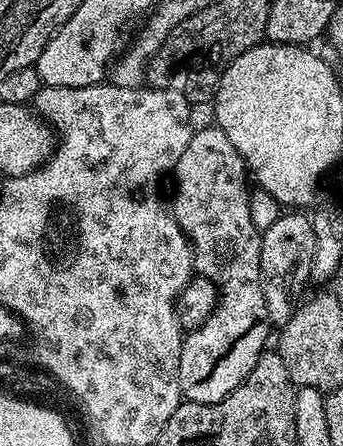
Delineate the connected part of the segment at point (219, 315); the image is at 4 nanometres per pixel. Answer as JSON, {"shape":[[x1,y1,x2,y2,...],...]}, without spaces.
{"shape":[[215,126,209,128,197,127,193,131,190,138,190,146,186,146,186,150,182,150,182,158,178,158,174,169,174,177,176,176,176,197,170,200,170,211,176,217,178,226,184,235,188,238,188,243,192,246,192,262,195,271,201,276,205,276,208,280,212,280,216,284,218,299,216,302,216,310,210,314,210,318,206,318,206,322,202,322,202,326,191,329,185,335,184,345,180,351,180,365,178,366,178,374,180,375,180,394,185,401,193,400,199,404,213,404,214,402,222,402,222,398,226,398,237,386,244,383,253,375,252,372,256,368,256,363,260,360,260,355,264,352,264,343,268,340,268,331,270,325,268,315,266,314,266,298,262,294,262,278,260,277,260,237,261,233,254,226,253,220,250,218,250,176,244,166,244,160,238,154,238,150,234,150,234,146,230,146,230,138,226,138,226,134,222,134,222,130]]}

